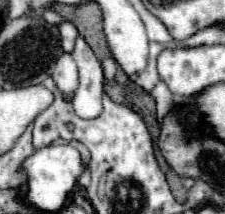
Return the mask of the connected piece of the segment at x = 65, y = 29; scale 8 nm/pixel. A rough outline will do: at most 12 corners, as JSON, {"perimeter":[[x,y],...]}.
{"perimeter":[[63,21],[57,25],[61,45],[67,53],[73,51],[77,29],[73,23]]}

